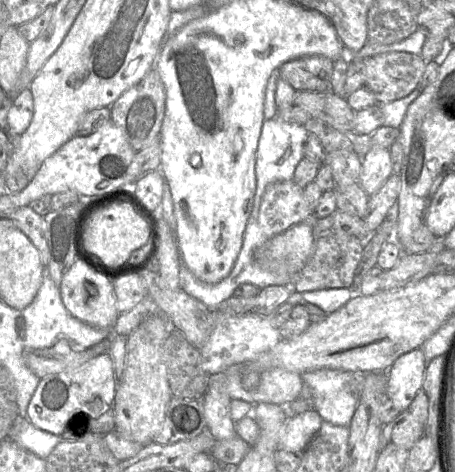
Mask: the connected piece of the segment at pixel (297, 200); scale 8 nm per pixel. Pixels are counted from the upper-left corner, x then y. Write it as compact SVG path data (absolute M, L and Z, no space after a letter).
M293 180L270 183L262 196L258 223L269 238L281 234L298 223L317 223L304 198L303 188Z

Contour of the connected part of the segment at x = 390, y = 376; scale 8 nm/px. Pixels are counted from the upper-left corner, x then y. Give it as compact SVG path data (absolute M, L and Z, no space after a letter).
M421 348L401 355L387 370L387 396L402 413L422 388L427 360Z

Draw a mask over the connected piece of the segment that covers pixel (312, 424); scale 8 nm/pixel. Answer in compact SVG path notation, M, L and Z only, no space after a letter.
M308 410L289 417L282 426L279 449L301 452L306 449L322 425L322 418L316 410Z

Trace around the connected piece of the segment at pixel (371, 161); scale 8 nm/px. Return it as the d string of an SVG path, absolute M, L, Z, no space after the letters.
M373 146L362 157L362 169L359 184L371 197L393 174L391 154L389 148Z

